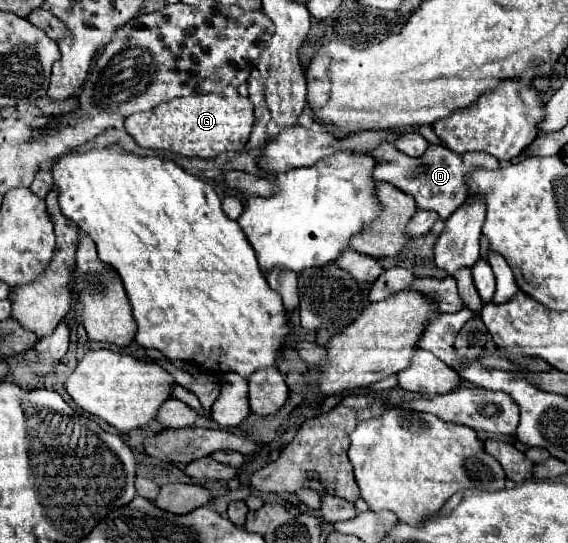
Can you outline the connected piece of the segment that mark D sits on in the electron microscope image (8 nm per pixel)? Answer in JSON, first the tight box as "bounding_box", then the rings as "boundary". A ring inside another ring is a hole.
{"bounding_box":[370,142,498,220],"boundary":[[[386,142],[380,144],[376,150],[372,150],[370,154],[380,160],[380,164],[374,168],[376,180],[390,182],[396,188],[404,190],[406,194],[412,194],[422,210],[436,210],[442,220],[446,220],[468,198],[466,178],[470,176],[470,172],[474,172],[476,168],[486,168],[486,170],[498,168],[498,160],[486,152],[456,154],[446,146],[434,146],[434,144],[420,158],[408,158],[406,154],[400,154],[394,146],[388,146]]]}

